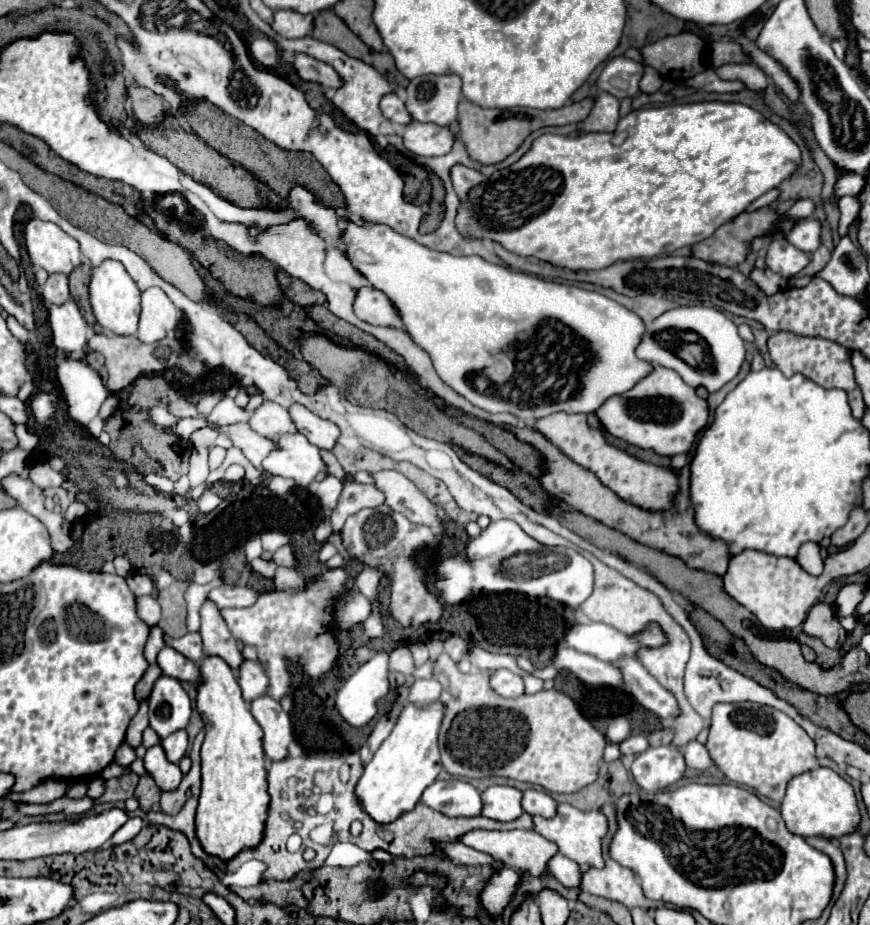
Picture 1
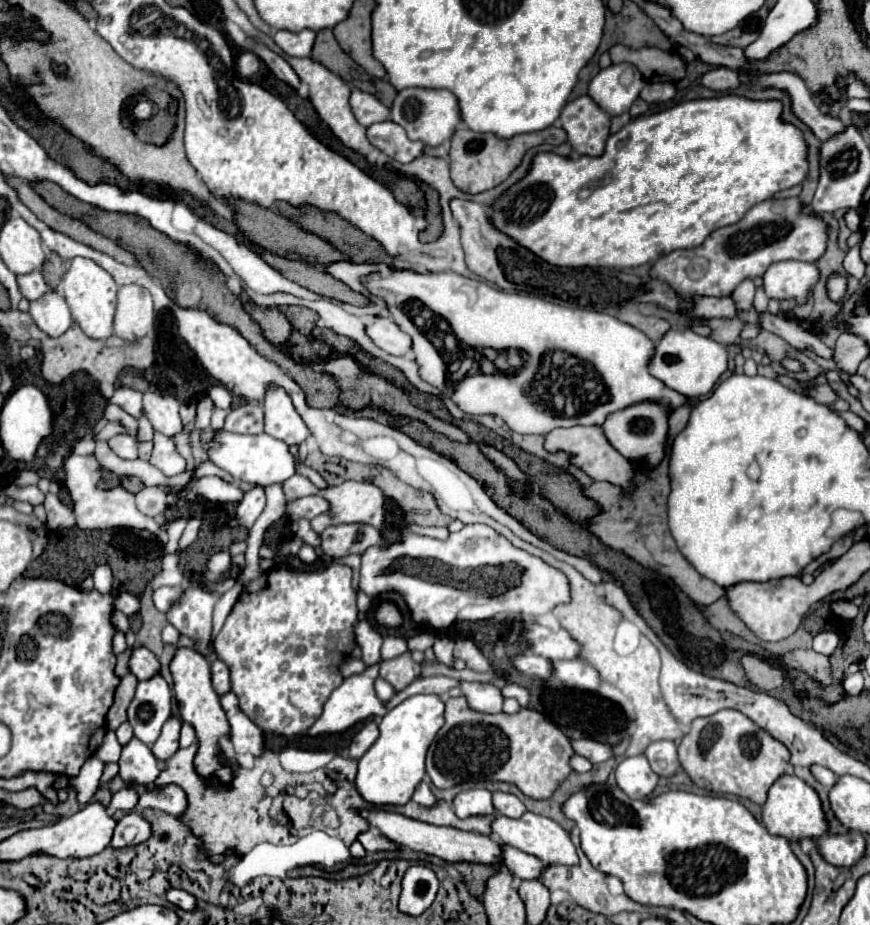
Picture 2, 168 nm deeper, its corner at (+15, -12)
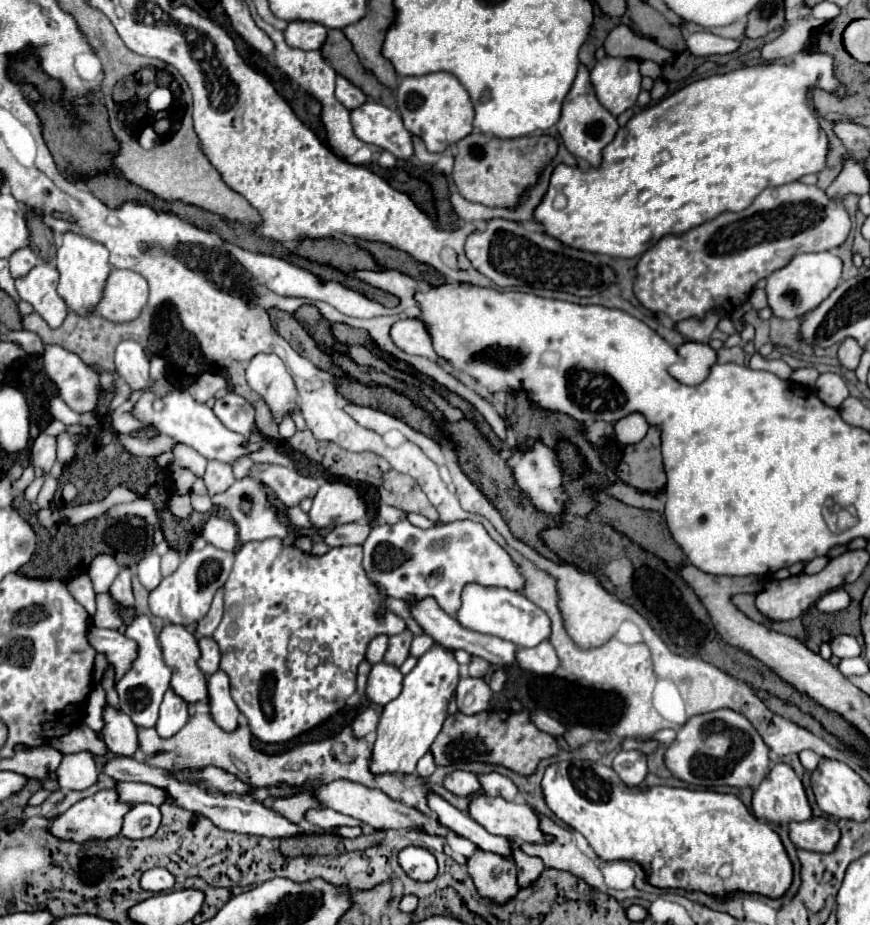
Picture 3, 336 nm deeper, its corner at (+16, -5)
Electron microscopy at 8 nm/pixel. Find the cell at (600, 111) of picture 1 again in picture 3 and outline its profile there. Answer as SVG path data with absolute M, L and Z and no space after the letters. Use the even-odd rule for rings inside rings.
M582 63L578 67L578 77L576 77L570 93L564 99L562 117L560 117L560 121L558 121L556 127L558 127L558 133L560 133L566 149L574 157L586 159L592 167L600 167L600 163L602 163L602 149L614 139L614 135L618 131L618 121L596 99L596 93L594 93L592 83L590 83L590 71Z

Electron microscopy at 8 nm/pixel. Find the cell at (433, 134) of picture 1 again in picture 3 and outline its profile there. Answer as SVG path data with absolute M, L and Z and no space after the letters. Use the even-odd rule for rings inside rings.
M366 101L360 109L350 111L350 119L360 141L378 145L398 159L410 159L414 155L412 135L404 127L398 111L376 101Z

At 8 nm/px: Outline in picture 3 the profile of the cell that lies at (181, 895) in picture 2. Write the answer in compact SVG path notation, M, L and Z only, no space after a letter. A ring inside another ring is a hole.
M148 869L142 877L140 877L140 887L144 891L152 891L152 893L162 893L162 891L170 891L174 887L174 877L168 869Z

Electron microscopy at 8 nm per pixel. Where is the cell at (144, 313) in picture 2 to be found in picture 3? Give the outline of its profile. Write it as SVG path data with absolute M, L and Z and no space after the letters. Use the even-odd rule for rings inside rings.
M112 269L104 285L102 299L98 301L94 313L116 321L132 321L140 315L148 301L148 283L142 275L128 269Z

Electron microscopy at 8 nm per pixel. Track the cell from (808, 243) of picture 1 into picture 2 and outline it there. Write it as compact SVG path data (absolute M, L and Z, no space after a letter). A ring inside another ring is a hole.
M799 198L765 200L753 206L739 222L717 228L697 248L675 250L661 256L651 268L653 278L669 282L681 296L683 304L689 306L693 294L701 296L727 296L743 278L763 276L771 262L779 260L801 260L815 262L825 252L827 228L815 214L801 212ZM705 258L705 260L701 260Z

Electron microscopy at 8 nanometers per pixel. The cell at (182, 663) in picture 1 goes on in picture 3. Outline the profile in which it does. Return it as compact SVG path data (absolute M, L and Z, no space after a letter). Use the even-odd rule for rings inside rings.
M90 625L86 639L96 653L106 655L106 659L116 667L116 681L132 667L132 661L136 659L136 643L116 629L100 629Z

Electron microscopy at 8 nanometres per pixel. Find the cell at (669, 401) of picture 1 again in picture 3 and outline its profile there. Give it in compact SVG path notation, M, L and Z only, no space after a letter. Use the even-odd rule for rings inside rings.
M632 413L624 419L620 419L614 427L616 437L622 445L632 445L632 443L640 443L646 433L648 433L648 423L640 413Z

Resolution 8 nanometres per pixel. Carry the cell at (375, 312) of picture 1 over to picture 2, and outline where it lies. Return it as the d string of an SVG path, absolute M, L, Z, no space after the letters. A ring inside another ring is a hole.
M377 316L373 324L365 326L365 332L373 340L373 344L377 344L381 350L393 356L401 356L411 348L411 338L405 332L401 332L391 318Z

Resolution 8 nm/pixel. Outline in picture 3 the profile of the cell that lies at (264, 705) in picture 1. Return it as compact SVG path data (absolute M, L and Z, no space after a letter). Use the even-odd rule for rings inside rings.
M216 671L206 679L206 683L208 683L208 699L210 699L208 707L212 719L216 721L218 727L226 731L234 731L238 727L240 711L232 701L228 675L224 671Z

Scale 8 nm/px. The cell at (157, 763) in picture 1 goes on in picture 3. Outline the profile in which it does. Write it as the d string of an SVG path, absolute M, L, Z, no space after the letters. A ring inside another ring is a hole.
M108 703L102 711L102 719L104 719L104 725L100 729L100 735L106 747L114 755L122 755L122 757L136 755L140 747L138 747L138 737L136 737L136 725L132 723L132 719Z

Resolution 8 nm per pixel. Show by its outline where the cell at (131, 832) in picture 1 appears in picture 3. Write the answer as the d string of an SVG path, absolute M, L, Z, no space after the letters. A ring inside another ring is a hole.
M136 803L124 817L122 835L128 839L152 837L160 827L160 809L150 803Z

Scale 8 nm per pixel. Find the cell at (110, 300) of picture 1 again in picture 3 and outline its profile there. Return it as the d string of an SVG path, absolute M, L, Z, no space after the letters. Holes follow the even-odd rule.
M68 231L62 235L62 245L56 251L56 269L60 273L58 293L66 301L68 309L78 315L92 313L92 307L100 301L104 283L112 271L108 261L108 249L102 243L96 243L74 231Z

